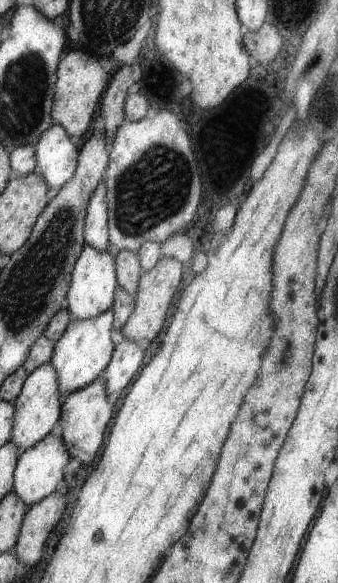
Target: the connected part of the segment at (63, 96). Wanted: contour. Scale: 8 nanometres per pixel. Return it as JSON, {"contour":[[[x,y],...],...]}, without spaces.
{"contour":[[[73,48],[66,54],[65,59],[61,61],[61,67],[58,68],[58,83],[55,84],[57,96],[54,96],[54,105],[52,116],[57,125],[69,133],[69,136],[84,136],[90,128],[92,114],[98,108],[100,94],[104,92],[110,80],[108,72],[102,68],[100,60],[93,53],[86,52],[85,49]]]}

